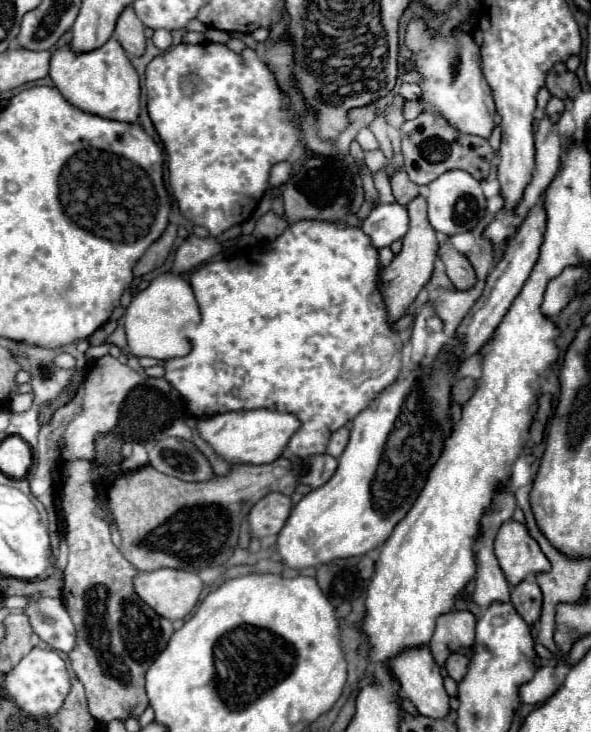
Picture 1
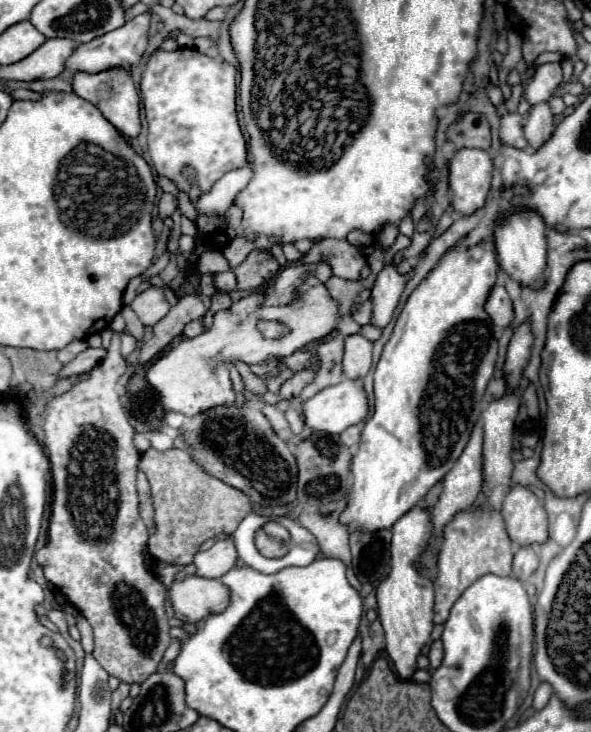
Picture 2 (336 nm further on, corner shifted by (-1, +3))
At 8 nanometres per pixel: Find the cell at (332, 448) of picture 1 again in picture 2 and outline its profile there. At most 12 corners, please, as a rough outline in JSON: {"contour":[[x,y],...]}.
{"contour":[[349,426],[339,438],[345,446],[355,448],[359,426]]}

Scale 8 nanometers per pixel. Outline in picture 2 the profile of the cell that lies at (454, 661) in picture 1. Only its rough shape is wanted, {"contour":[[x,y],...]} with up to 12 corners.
{"contour":[[441,640],[431,644],[429,660],[433,668],[439,668],[443,660]]}

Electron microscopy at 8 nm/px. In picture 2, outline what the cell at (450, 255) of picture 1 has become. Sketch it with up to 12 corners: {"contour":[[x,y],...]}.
{"contour":[[495,284],[485,302],[493,324],[505,328],[513,320],[507,290]]}

